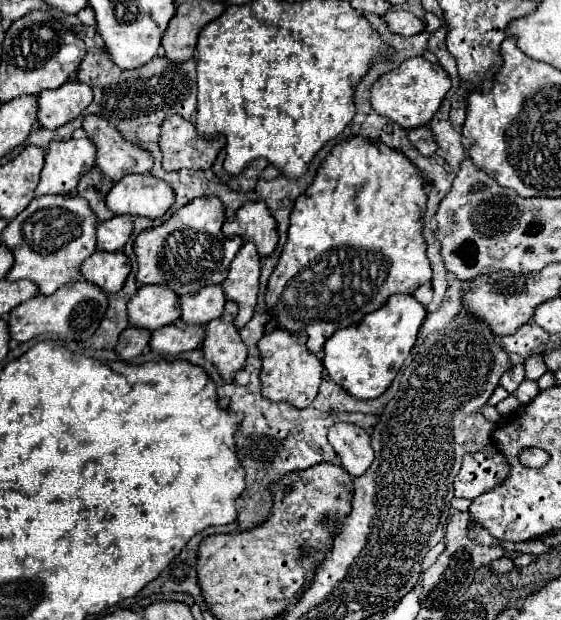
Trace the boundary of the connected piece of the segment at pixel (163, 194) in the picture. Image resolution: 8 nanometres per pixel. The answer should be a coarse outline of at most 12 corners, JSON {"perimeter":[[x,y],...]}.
{"perimeter":[[129,174],[107,194],[117,216],[163,218],[175,196],[151,174]]}

